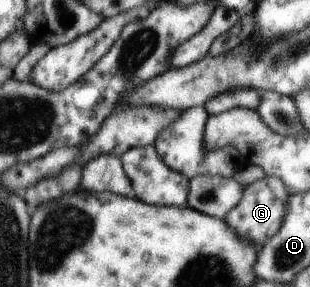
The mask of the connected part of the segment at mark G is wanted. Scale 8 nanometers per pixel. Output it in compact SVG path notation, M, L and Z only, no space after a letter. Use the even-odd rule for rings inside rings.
M264 176L246 187L241 202L229 213L226 220L235 228L236 233L251 242L255 241L262 247L279 230L286 215L285 206L288 196L282 181L277 177Z

